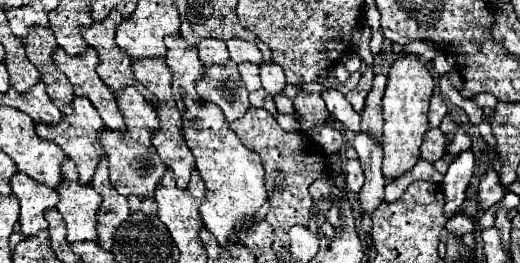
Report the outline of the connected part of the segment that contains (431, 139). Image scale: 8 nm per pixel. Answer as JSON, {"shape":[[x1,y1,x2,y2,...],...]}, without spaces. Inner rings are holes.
{"shape":[[430,128,420,146,420,156,428,162,436,162,444,156,444,152,446,152,446,136,440,132,440,128]]}

